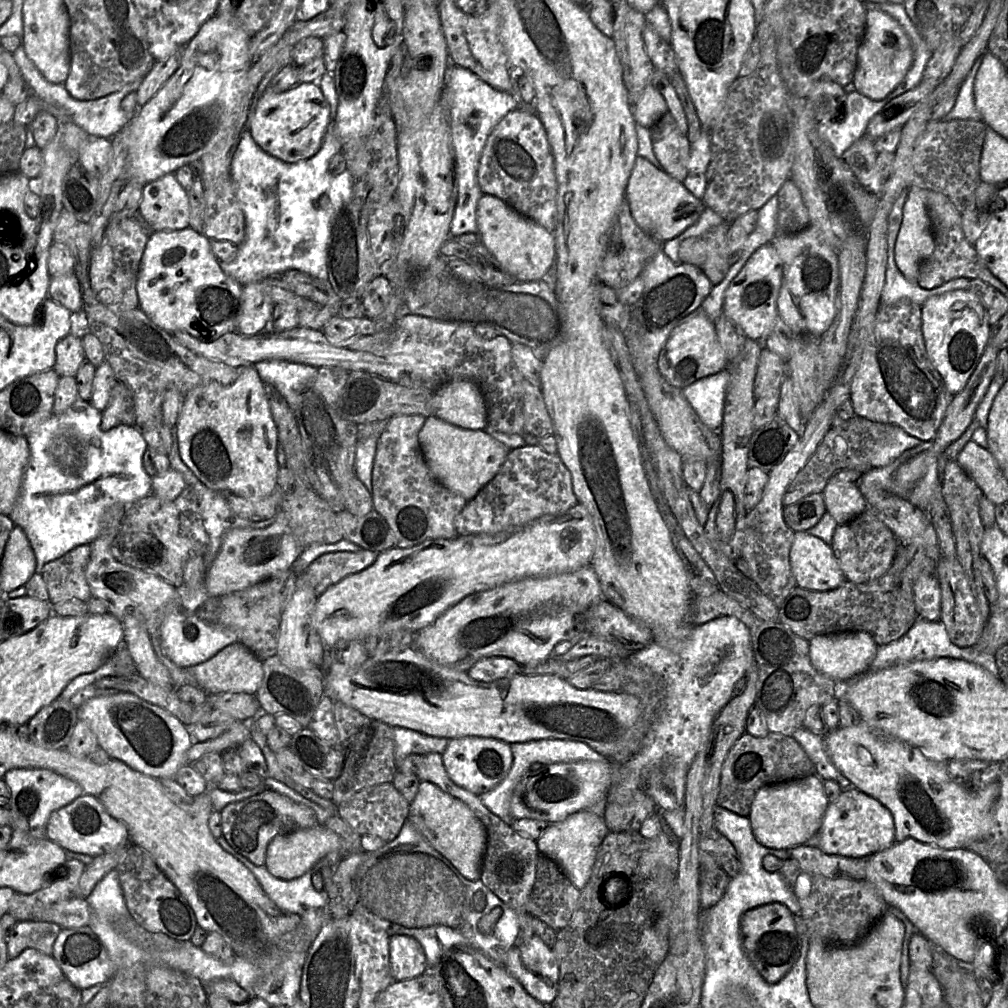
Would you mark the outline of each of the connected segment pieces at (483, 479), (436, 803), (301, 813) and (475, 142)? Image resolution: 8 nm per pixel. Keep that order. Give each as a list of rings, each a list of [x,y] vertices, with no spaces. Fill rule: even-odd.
[[[436,416],[426,418],[418,440],[435,479],[466,501],[473,499],[497,475],[511,450],[485,430],[461,428]]]
[[[421,781],[416,798],[410,804],[408,821],[467,879],[480,880],[487,833],[481,821],[459,799],[430,782]]]
[[[271,790],[230,803],[220,814],[222,837],[236,852],[257,866],[265,866],[267,848],[273,838],[309,829],[319,824],[317,816],[311,808]]]
[[[451,63],[446,72],[441,104],[450,119],[457,186],[457,200],[449,234],[451,237],[465,233],[478,234],[476,209],[478,201],[484,195],[477,180],[482,150],[493,128],[510,111],[519,107],[519,101],[513,93],[498,90],[470,70]]]

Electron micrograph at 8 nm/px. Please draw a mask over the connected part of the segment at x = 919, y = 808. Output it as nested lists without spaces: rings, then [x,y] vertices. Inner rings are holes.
[[[860,719],[852,726],[844,728],[839,726],[833,731],[826,732],[823,739],[830,760],[852,786],[876,799],[891,812],[895,842],[913,838],[946,849],[966,848],[973,841],[989,837],[995,827],[995,807],[1000,795],[998,782],[991,783],[981,790],[970,789],[949,776],[948,761],[930,759],[915,746],[880,736]]]

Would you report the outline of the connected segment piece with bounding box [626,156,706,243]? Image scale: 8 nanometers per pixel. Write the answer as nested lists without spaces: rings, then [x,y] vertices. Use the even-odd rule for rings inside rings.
[[[639,156],[627,185],[626,199],[636,223],[661,243],[677,237],[696,223],[706,207],[703,200],[696,198],[683,182]]]

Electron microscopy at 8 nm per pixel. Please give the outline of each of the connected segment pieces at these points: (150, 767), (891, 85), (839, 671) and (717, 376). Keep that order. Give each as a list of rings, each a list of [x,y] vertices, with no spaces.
[[[121,692],[89,699],[78,708],[77,717],[88,724],[97,737],[98,746],[103,748],[110,758],[122,761],[138,772],[157,779],[174,779],[177,772],[187,765],[186,753],[193,743],[184,724],[163,708],[133,693]]]
[[[868,10],[865,31],[858,47],[857,66],[853,79],[856,90],[873,100],[885,98],[904,79],[913,58],[910,39],[901,25],[883,11]]]
[[[863,631],[820,635],[809,640],[809,656],[812,665],[822,674],[844,683],[870,669],[876,655],[877,645],[871,636]]]
[[[728,369],[721,370],[683,389],[700,421],[712,430],[720,431],[723,424],[728,377]]]

